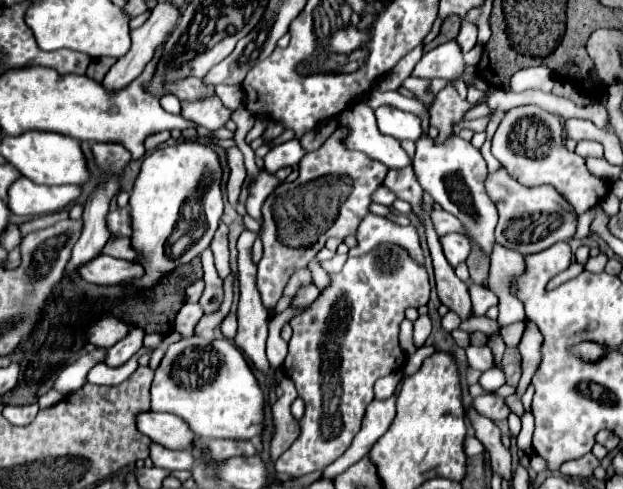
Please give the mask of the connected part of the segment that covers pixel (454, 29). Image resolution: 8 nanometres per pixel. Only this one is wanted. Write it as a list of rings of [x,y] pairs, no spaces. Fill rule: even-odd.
[[[457,16],[449,17],[442,25],[439,35],[432,42],[424,45],[423,53],[427,53],[434,47],[454,39],[458,35],[459,29],[460,19]]]

